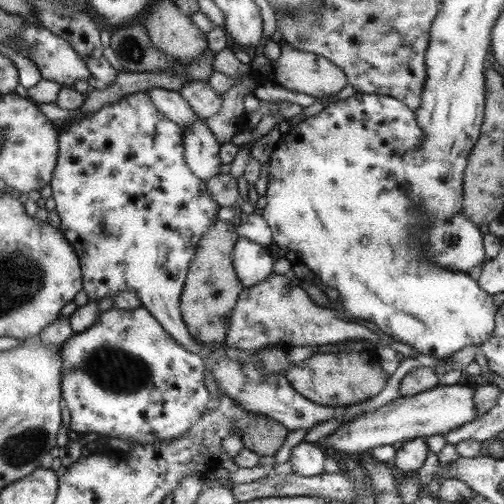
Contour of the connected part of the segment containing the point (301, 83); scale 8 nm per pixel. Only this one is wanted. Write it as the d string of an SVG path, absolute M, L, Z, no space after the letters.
M280 41L281 54L278 59L272 60L274 65L275 84L280 84L288 90L307 94L315 97L318 101L323 97L336 95L347 86L347 77L344 72L331 60L318 56L312 52L302 52L302 50L292 48L292 44Z

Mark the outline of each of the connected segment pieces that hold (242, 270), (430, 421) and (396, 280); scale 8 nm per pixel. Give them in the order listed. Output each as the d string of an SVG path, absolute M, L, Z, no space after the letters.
M239 238L234 246L232 265L236 277L244 288L262 282L273 273L274 257L269 247L264 247L248 238Z
M439 384L437 387L412 396L400 396L374 412L363 412L350 421L343 422L326 436L324 448L359 456L379 446L390 446L396 442L404 443L416 437L427 438L438 433L444 435L453 428L476 419L478 412L476 412L474 391L475 389L468 385Z
M355 94L344 101L336 101L328 105L320 114L305 118L297 126L292 126L287 135L279 139L275 152L272 152L271 158L267 162L270 166L265 195L267 204L262 210L261 216L267 226L270 227L273 242L279 246L281 253L289 250L295 252L300 263L311 269L324 284L339 291L339 298L343 302L347 315L373 322L382 332L391 336L395 341L409 344L412 349L416 349L420 354L441 358L452 356L465 346L475 345L479 349L494 331L498 307L494 305L492 295L479 287L475 274L446 270L436 263L430 263L428 259L422 259L422 247L420 247L422 229L420 227L425 220L423 220L421 210L415 204L411 204L410 199L406 197L408 183L406 183L404 161L402 160L407 153L412 153L413 150L416 151L421 146L424 132L418 127L416 118L415 112L396 98L390 96L382 98L376 94Z

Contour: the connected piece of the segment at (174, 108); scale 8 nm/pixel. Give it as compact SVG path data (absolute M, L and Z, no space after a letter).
M150 88L146 94L154 107L184 132L198 118L178 91Z

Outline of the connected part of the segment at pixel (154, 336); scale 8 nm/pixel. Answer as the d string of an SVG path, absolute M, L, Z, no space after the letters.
M142 306L104 311L90 328L74 333L62 344L61 356L60 388L71 414L70 430L82 436L99 434L138 444L166 442L188 432L206 410L209 392L204 385L205 363L176 342Z

